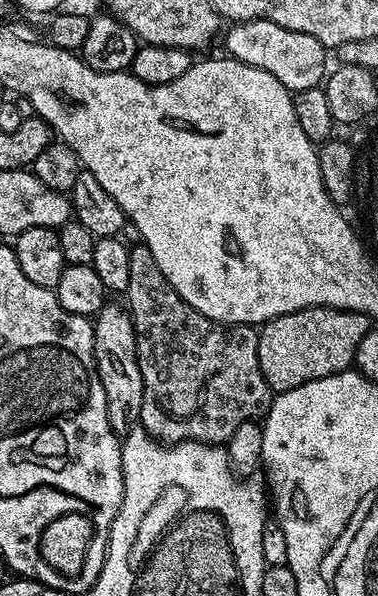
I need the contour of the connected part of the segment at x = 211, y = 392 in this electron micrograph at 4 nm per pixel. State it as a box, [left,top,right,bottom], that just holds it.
[126,244,270,439]

